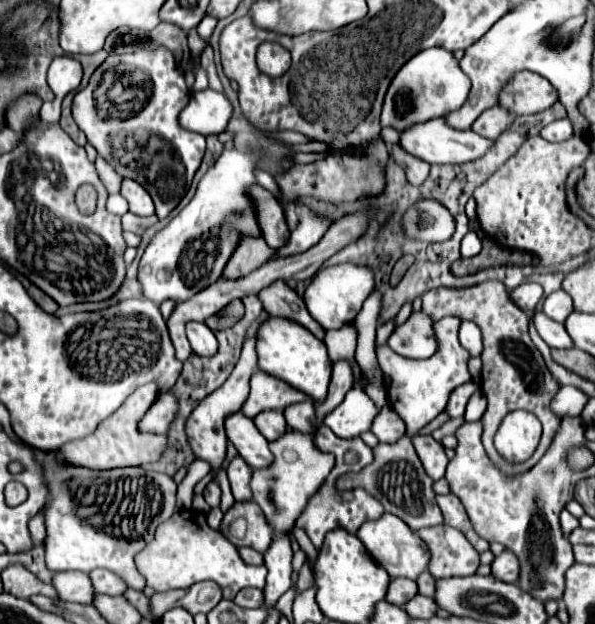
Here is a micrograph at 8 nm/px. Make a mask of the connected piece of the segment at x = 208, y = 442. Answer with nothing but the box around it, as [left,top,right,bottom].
[186,337,256,511]

